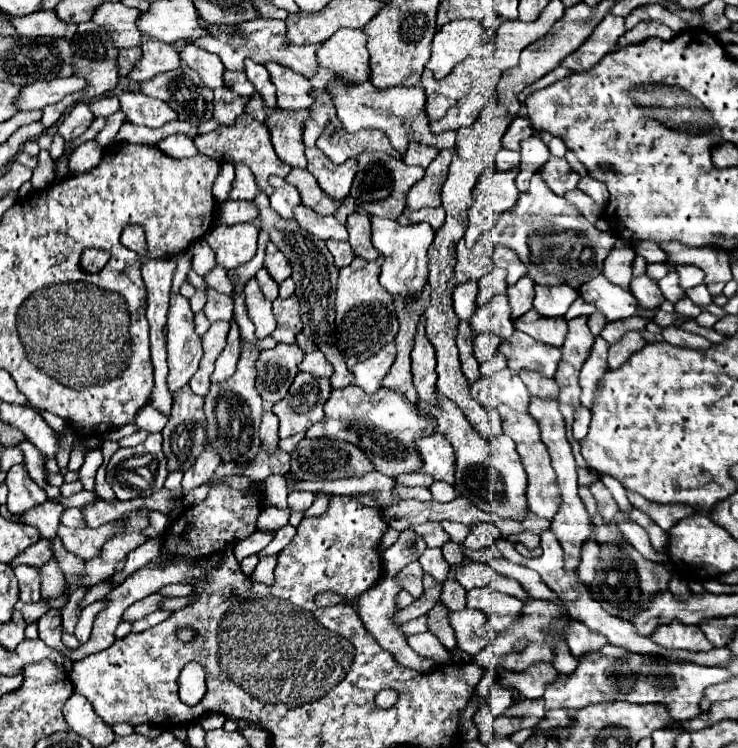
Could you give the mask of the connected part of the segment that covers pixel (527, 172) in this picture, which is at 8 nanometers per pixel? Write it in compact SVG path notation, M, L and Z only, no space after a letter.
M530 136L522 142L522 164L518 168L518 178L516 178L516 186L520 192L528 192L530 186L530 178L540 170L540 166L544 162L548 162L550 158L550 150L548 146L540 140L540 136Z

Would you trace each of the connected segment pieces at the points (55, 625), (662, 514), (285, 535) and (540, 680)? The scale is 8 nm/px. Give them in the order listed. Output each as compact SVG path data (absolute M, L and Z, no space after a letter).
M46 612L40 620L38 620L38 636L44 644L60 650L62 654L70 652L68 648L64 648L64 644L60 642L60 636L62 636L62 620L60 620L60 614L52 614L52 612Z
M628 492L628 500L634 508L646 512L662 530L670 530L682 518L694 514L692 506L686 506L686 504L656 504L656 502L648 502L644 496L640 496L636 492Z
M284 526L284 528L276 530L276 532L274 532L274 540L260 552L260 558L268 556L268 554L278 554L278 552L292 540L294 530L296 530L296 528L292 528L292 526Z
M534 662L524 672L500 672L500 686L512 686L526 698L540 698L544 686L558 676L556 668L550 662Z

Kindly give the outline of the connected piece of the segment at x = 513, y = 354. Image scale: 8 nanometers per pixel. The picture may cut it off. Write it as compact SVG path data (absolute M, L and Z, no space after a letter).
M514 330L514 334L500 344L500 352L506 356L512 374L520 374L520 370L532 370L546 378L552 378L560 362L558 348L542 344L518 330Z

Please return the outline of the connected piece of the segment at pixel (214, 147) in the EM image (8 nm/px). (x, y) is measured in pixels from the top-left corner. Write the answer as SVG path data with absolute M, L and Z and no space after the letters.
M240 114L240 116L236 118L234 126L220 126L220 128L216 128L216 130L204 134L204 136L196 136L196 138L194 138L194 144L196 144L196 148L198 148L200 154L210 156L210 158L214 158L214 160L220 162L220 164L222 164L222 162L230 162L230 164L240 162L240 164L246 164L246 166L252 170L258 188L260 188L264 194L268 194L268 196L272 194L272 186L268 184L268 178L270 178L272 174L284 178L284 176L292 170L290 164L284 164L284 162L276 156L276 152L274 152L274 148L272 148L272 142L270 142L268 128L266 128L262 122L258 122L258 120L254 120L252 116L248 116L248 114Z

